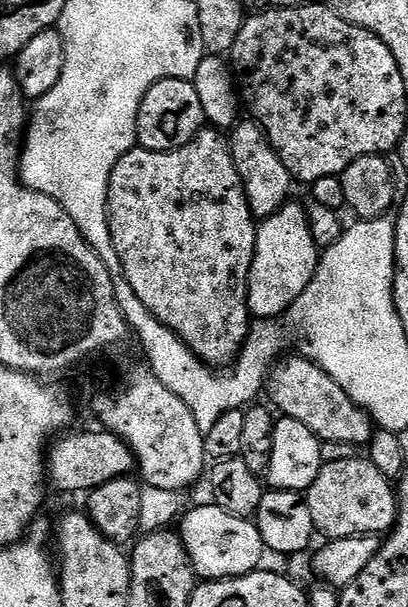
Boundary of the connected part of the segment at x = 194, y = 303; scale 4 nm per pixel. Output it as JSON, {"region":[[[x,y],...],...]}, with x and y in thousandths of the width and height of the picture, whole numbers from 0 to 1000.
{"region":[[[498,211],[461,237],[429,247],[316,247],[301,260],[289,262],[284,277],[275,277],[275,290],[265,303],[265,356],[275,402],[284,409],[284,422],[294,422],[299,453],[324,468],[333,488],[343,488],[343,501],[392,527],[431,555],[466,575],[475,585],[517,606],[554,606],[581,596],[583,583],[613,550],[618,519],[608,501],[608,461],[623,427],[623,410],[632,394],[632,376],[623,353],[608,343],[608,329],[598,323],[598,303],[588,297],[588,283],[578,283],[578,270],[564,255],[556,229],[532,213]]]}

